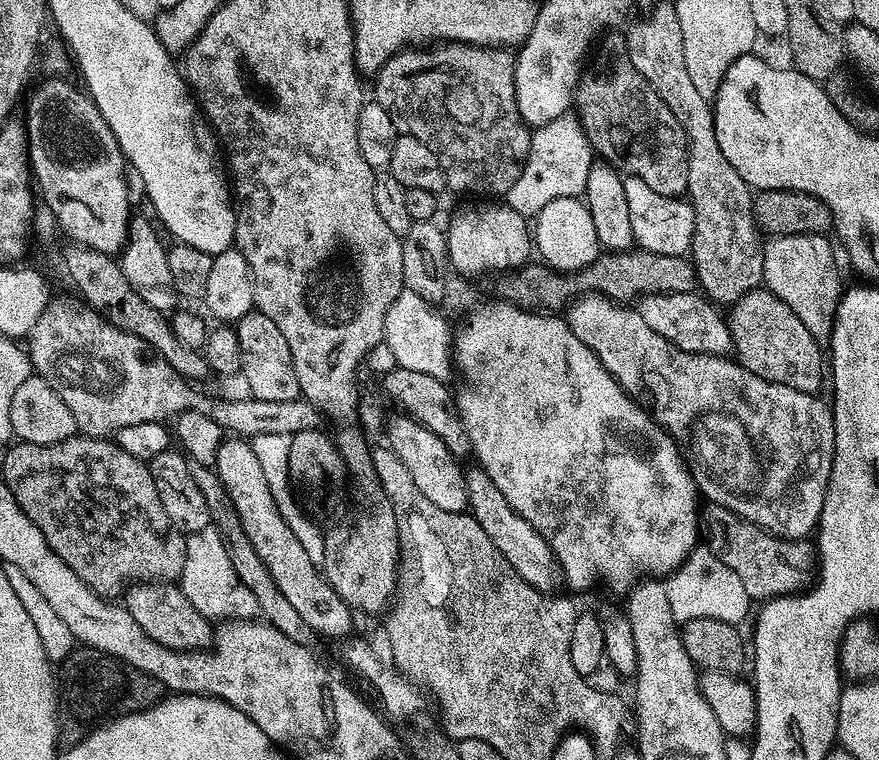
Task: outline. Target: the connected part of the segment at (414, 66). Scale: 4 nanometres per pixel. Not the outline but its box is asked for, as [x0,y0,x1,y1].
[374,43,532,198]

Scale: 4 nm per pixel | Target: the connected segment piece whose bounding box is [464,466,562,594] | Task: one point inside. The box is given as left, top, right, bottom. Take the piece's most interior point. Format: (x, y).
(518, 542)

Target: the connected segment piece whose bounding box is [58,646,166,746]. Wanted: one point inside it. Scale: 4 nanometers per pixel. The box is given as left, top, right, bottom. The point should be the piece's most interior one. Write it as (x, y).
(93, 686)

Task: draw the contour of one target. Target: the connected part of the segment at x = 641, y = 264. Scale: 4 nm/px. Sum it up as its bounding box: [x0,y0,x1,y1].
[500,250,697,314]

